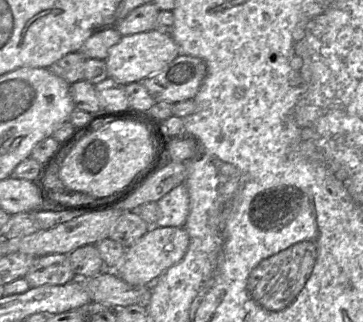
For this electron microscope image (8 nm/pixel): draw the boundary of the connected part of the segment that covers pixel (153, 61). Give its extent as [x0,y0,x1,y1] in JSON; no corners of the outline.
[105,29,180,84]

